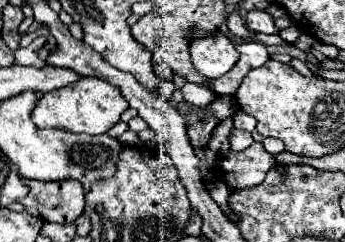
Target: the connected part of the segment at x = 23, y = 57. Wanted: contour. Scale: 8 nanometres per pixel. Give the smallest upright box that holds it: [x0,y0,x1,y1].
[16,37,46,67]

